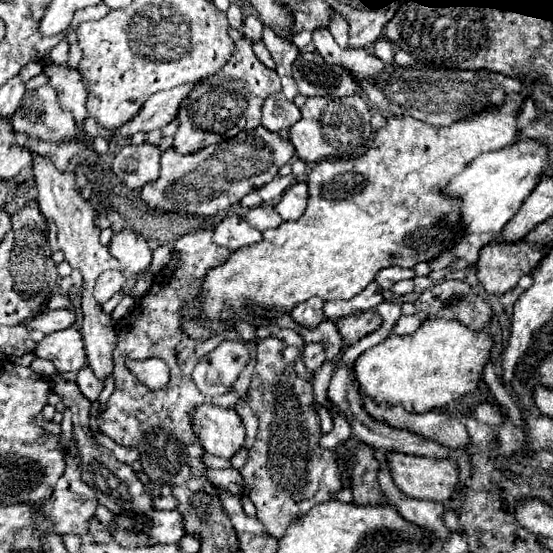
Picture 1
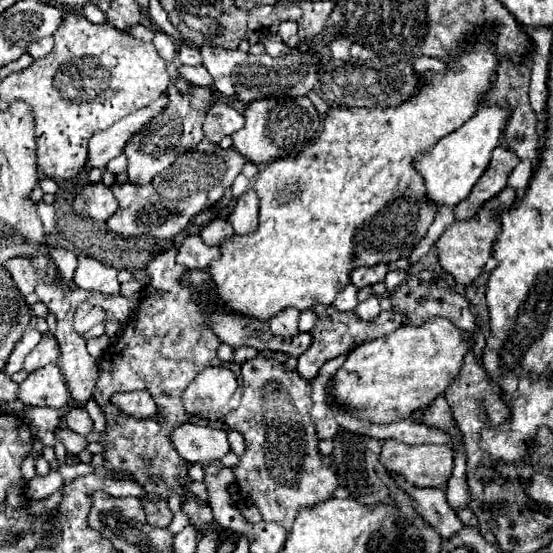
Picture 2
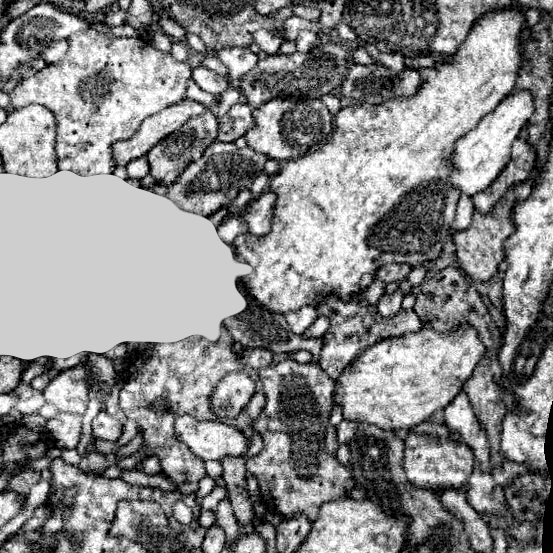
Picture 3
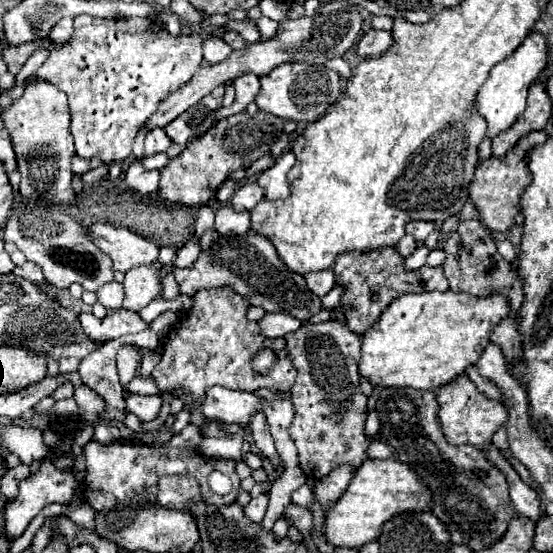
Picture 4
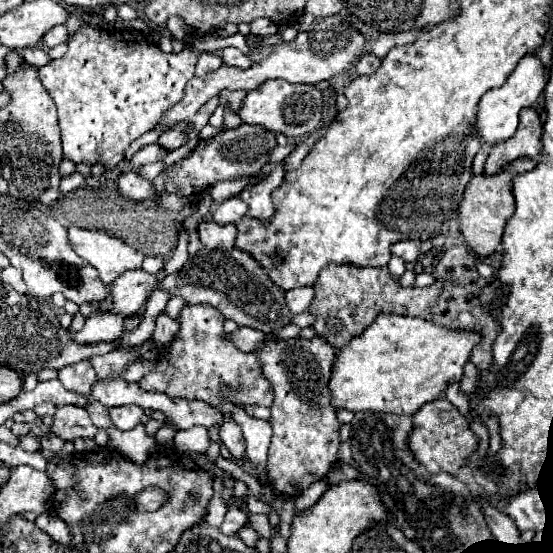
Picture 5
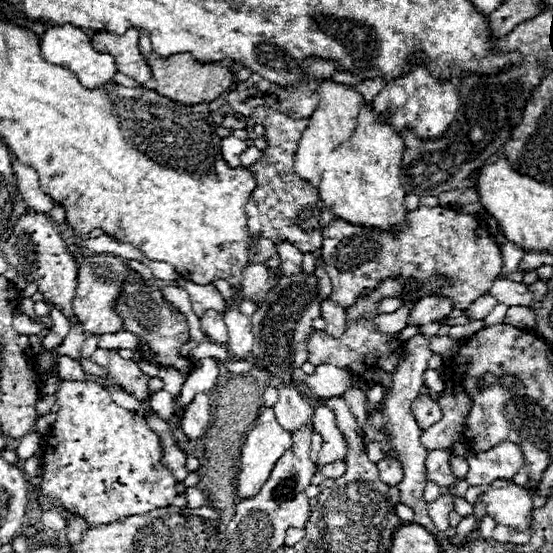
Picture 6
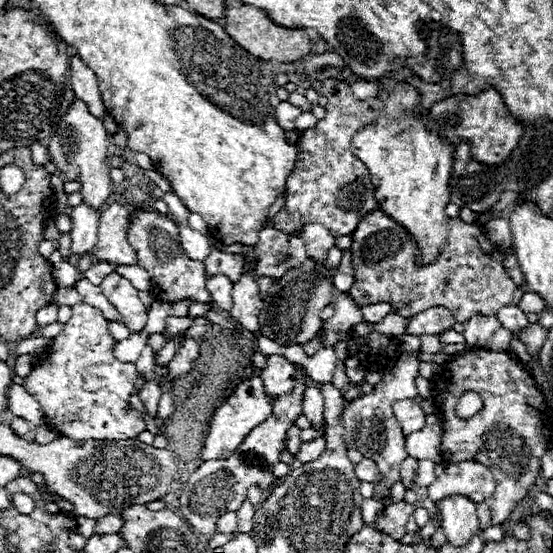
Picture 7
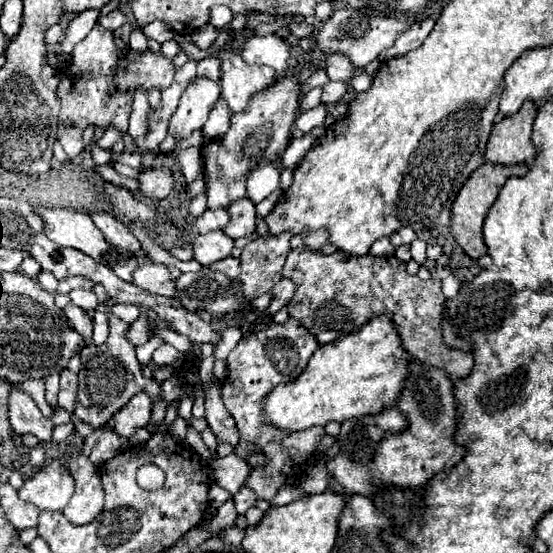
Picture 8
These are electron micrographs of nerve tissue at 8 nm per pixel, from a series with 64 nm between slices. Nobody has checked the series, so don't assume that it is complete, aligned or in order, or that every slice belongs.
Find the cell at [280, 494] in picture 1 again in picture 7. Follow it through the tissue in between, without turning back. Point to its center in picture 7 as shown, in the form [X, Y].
[468, 278]

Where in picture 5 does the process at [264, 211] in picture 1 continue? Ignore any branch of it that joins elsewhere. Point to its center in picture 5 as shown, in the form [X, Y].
[230, 212]

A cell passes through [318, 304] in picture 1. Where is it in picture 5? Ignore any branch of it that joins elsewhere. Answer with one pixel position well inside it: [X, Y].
[300, 300]

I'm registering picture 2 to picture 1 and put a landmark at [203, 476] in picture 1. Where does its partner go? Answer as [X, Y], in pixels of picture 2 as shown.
[203, 491]

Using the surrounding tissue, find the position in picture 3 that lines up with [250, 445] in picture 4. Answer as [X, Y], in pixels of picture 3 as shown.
[214, 475]

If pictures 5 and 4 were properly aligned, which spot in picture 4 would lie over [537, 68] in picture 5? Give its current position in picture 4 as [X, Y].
[544, 40]

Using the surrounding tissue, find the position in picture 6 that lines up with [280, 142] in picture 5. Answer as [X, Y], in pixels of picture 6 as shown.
[140, 284]

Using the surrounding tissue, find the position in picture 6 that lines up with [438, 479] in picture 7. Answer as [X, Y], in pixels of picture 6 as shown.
[470, 465]

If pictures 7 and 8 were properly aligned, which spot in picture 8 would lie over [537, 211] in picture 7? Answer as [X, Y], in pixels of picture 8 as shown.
[349, 516]

